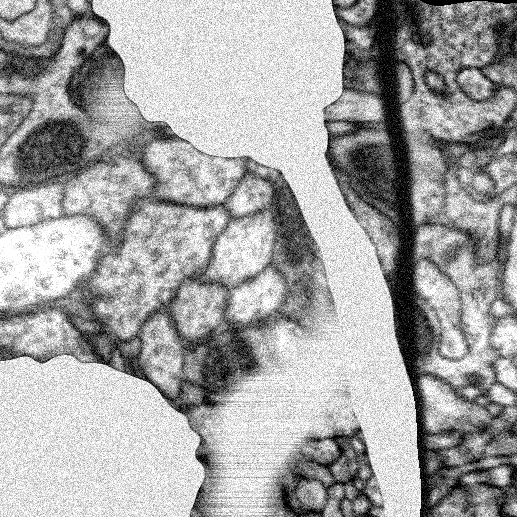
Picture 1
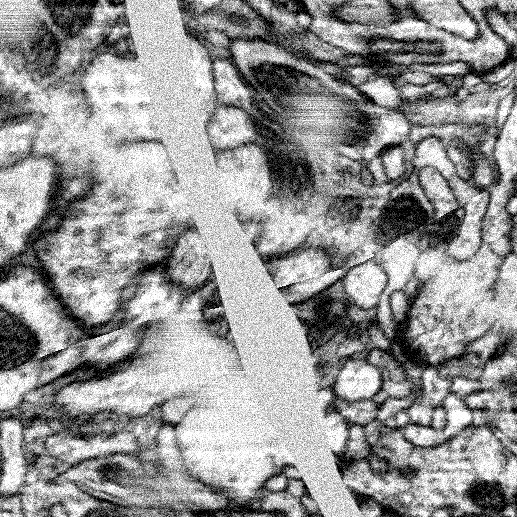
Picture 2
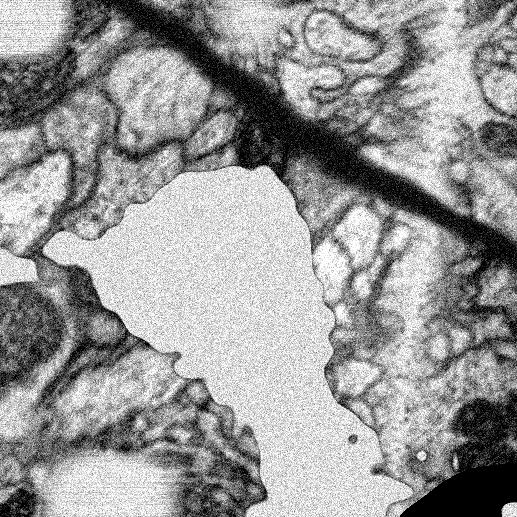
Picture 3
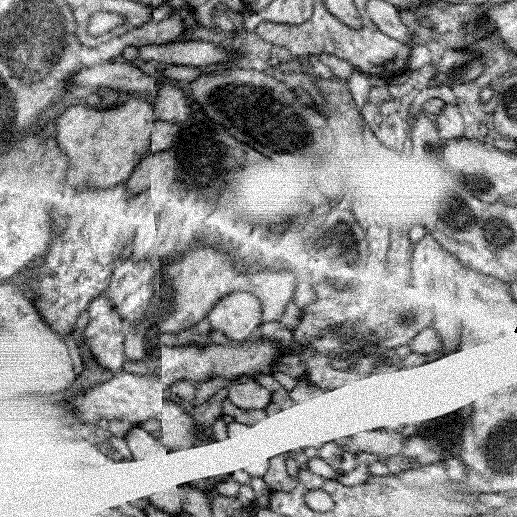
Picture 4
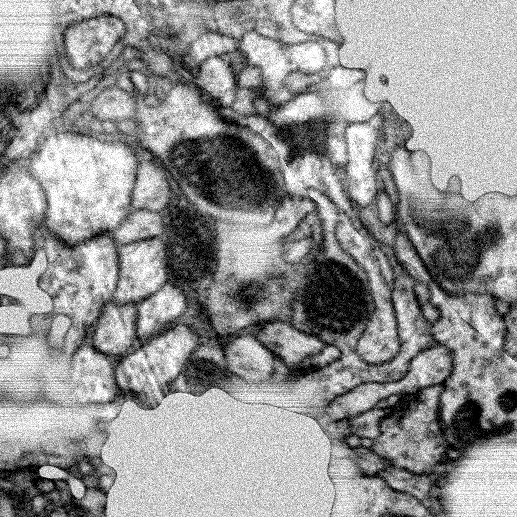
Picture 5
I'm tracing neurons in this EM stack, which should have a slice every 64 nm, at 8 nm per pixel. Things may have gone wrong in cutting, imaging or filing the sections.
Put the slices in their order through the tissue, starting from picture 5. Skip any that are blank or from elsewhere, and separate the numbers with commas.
5, 3, 2, 4, 1

